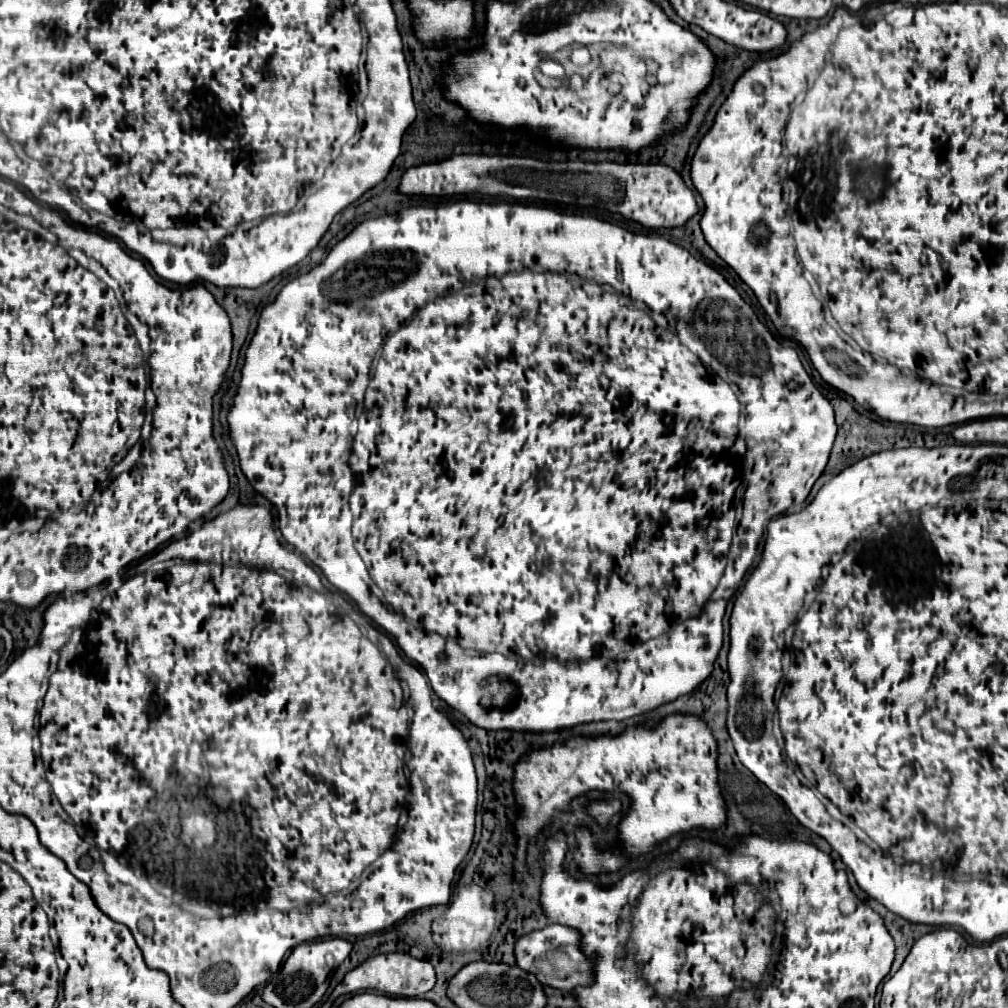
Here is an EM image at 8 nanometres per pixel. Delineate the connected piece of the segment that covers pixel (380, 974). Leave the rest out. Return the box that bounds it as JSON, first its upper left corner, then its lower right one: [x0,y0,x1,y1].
[334,953,436,997]

